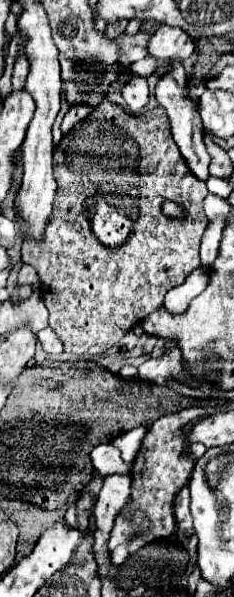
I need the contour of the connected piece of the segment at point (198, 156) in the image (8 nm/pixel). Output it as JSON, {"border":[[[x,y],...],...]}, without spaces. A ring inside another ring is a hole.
{"border":[[[173,60],[171,68],[173,70],[159,80],[159,84],[155,88],[155,98],[165,108],[165,112],[169,114],[173,140],[179,146],[179,152],[185,158],[187,168],[191,170],[193,176],[197,176],[197,178],[201,178],[205,182],[209,178],[209,154],[207,154],[205,144],[203,144],[203,126],[201,126],[199,112],[197,112],[197,104],[193,100],[189,100],[191,94],[187,92],[187,76],[185,76],[185,70],[183,70],[181,62]]]}

